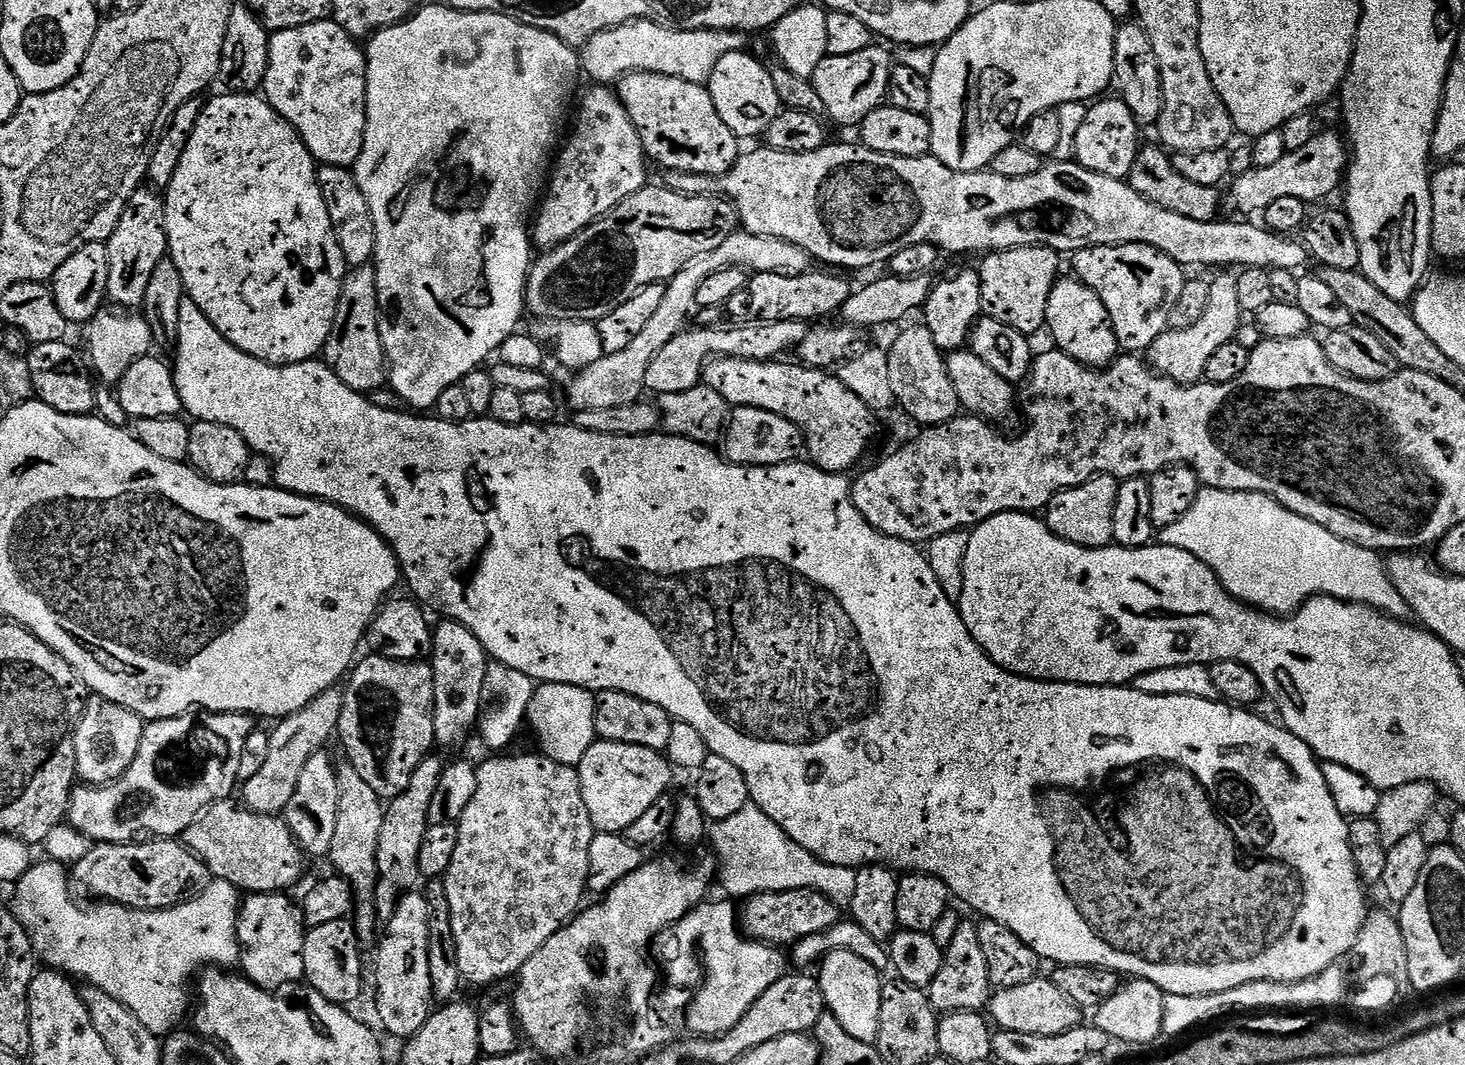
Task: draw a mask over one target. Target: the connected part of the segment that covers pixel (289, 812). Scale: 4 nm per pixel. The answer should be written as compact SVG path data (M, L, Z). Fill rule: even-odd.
M327 751L315 752L306 762L301 776L298 777L298 790L294 790L294 798L285 806L282 819L288 823L289 830L300 843L300 848L309 857L327 857L332 851L334 842L334 826L338 826L338 802L340 801L340 787L336 777L338 768L327 756Z

